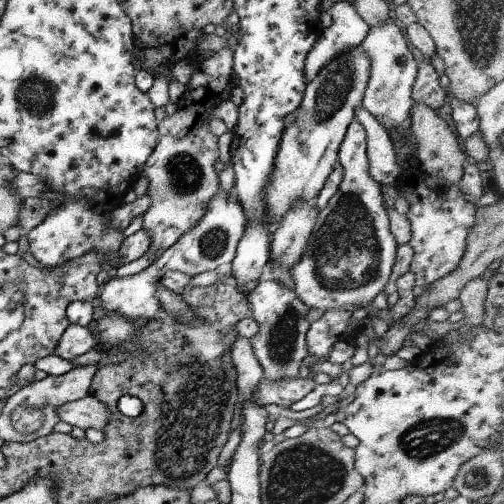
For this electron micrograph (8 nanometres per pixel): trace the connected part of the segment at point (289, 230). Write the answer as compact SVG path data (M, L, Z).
M297 200L289 206L277 226L271 230L273 238L269 242L269 263L273 282L279 282L287 290L294 292L295 284L289 274L289 268L299 262L307 238L313 230L317 218L317 208L313 200Z

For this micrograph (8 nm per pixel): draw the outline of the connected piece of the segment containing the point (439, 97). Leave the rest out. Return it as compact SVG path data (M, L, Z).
M424 59L417 66L417 74L411 86L412 104L425 104L433 112L447 102L444 90L439 86L439 79L431 66L429 59Z

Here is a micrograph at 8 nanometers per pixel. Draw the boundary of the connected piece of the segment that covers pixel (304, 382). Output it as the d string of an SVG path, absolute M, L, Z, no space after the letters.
M307 378L281 380L281 384L261 379L261 382L254 388L252 404L259 407L274 404L281 408L288 408L292 406L293 402L299 401L309 393L314 385L316 383L313 379Z

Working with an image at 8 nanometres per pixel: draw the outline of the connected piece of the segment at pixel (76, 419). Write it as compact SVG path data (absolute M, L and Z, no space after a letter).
M89 394L73 402L67 402L55 410L57 410L55 414L59 420L83 430L87 428L102 430L108 420L106 407Z

